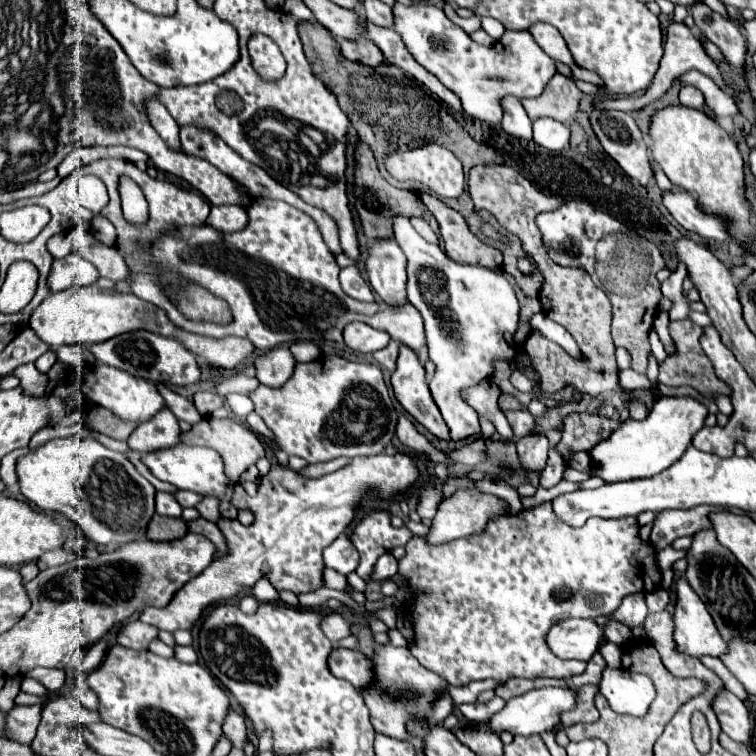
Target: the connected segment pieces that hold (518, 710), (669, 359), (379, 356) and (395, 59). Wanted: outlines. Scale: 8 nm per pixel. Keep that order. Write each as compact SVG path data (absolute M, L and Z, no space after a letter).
M540 688L540 690L530 690L522 696L516 696L512 700L506 702L504 710L500 710L498 714L494 714L490 718L490 728L494 732L502 732L508 730L514 736L530 736L530 734L542 734L552 730L554 726L560 724L562 712L566 710L574 710L578 702L578 690L576 688Z
M688 318L686 320L678 320L678 322L670 322L670 336L674 340L674 356L666 356L664 362L659 364L659 381L668 386L692 386L698 392L702 392L708 400L712 400L712 394L722 392L722 394L730 394L730 390L716 378L712 362L706 358L704 350L700 348L700 338L702 328L692 324Z
M390 340L390 344L388 344L386 348L374 352L372 356L374 356L374 360L376 360L380 366L384 366L388 372L394 372L394 368L396 368L396 358L398 358L398 342L396 342L396 340Z
M368 24L368 32L366 36L382 50L384 58L394 64L396 68L408 72L410 76L414 76L418 82L422 82L430 92L434 92L448 108L462 112L462 102L458 102L458 96L454 96L454 92L450 92L434 74L430 74L426 68L422 68L414 56L408 52L408 48L404 46L402 38L392 30L392 28L380 28L374 24Z

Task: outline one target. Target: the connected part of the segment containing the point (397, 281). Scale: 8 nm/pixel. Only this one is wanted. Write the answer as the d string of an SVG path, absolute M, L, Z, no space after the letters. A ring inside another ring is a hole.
M394 236L368 244L366 274L370 286L384 302L402 304L406 300L406 256Z

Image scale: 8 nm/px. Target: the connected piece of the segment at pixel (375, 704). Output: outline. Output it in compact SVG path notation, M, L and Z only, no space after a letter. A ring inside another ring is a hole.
M386 644L386 646L376 648L372 658L374 658L374 670L376 670L376 684L374 688L364 692L366 706L370 708L372 726L380 734L406 740L408 716L428 716L432 712L432 702L436 694L446 688L446 680L422 668L422 664L414 660L408 648L394 648L392 644Z

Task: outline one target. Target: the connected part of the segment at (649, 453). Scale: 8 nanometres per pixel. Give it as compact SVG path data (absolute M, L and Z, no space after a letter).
M660 398L644 420L624 420L608 440L598 442L588 456L592 458L592 476L604 482L626 482L654 476L678 462L692 442L698 428L704 426L708 410L694 398Z

